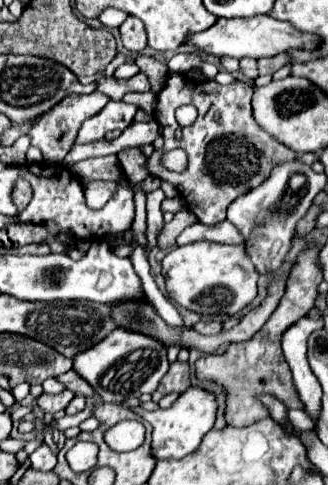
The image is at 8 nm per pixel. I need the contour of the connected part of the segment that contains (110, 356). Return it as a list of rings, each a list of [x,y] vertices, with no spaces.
[[[117,328],[105,340],[101,340],[101,344],[95,344],[93,348],[79,352],[79,356],[73,358],[73,368],[77,368],[77,374],[83,380],[87,380],[95,388],[95,392],[123,394],[125,402],[127,394],[129,398],[151,394],[159,386],[165,372],[169,370],[169,362],[167,362],[167,350],[163,350],[161,342],[137,332],[129,332],[125,328]]]

